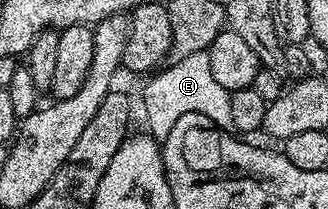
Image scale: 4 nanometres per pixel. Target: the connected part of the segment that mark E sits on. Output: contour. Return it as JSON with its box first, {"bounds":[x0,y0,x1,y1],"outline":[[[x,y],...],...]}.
{"bounds":[145,51,232,138],"outline":[[[208,51],[191,54],[182,60],[173,60],[168,66],[162,67],[153,78],[145,88],[145,120],[149,123],[148,131],[154,137],[163,138],[169,133],[171,126],[175,126],[175,122],[183,118],[183,114],[203,114],[211,118],[214,126],[232,129],[230,92],[219,86],[219,82],[215,82],[215,74],[211,74]]]}

